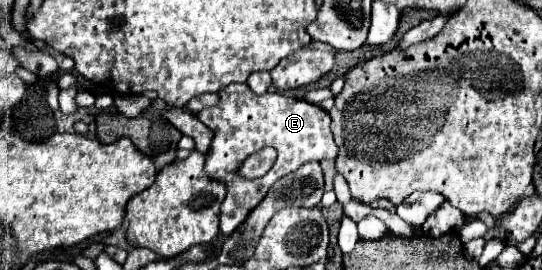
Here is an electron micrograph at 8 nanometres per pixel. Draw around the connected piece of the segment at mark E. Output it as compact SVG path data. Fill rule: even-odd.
M228 84L219 92L220 102L212 108L202 110L198 116L200 120L214 132L214 142L210 152L206 154L206 168L204 176L218 178L226 182L228 196L222 204L220 212L220 232L224 236L232 234L236 226L244 222L250 210L268 194L272 184L282 176L294 172L304 162L320 162L320 160L334 160L338 148L334 144L330 132L330 116L316 104L306 100L288 98L278 92L254 94L248 84ZM264 146L274 146L278 152L278 160L258 180L244 180L236 174L240 164L246 156L254 154Z

